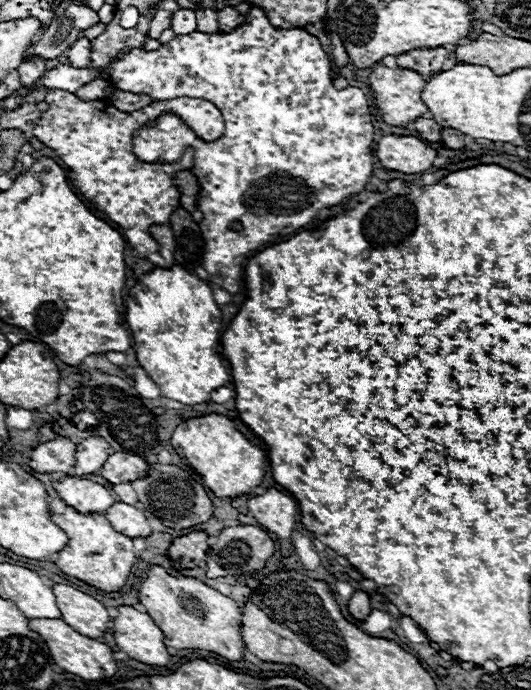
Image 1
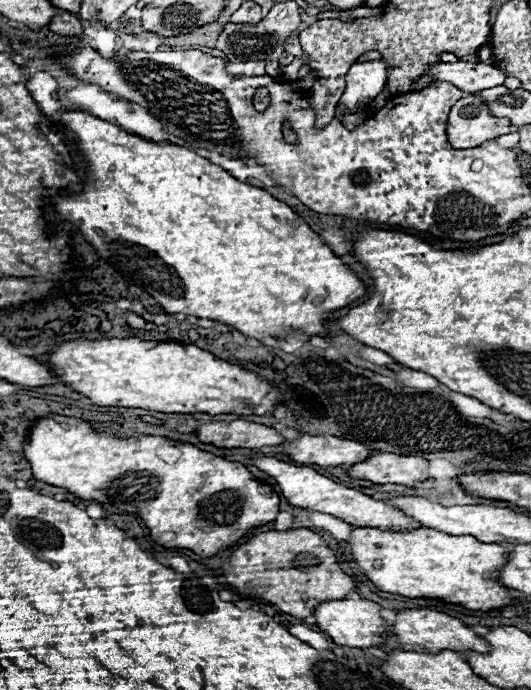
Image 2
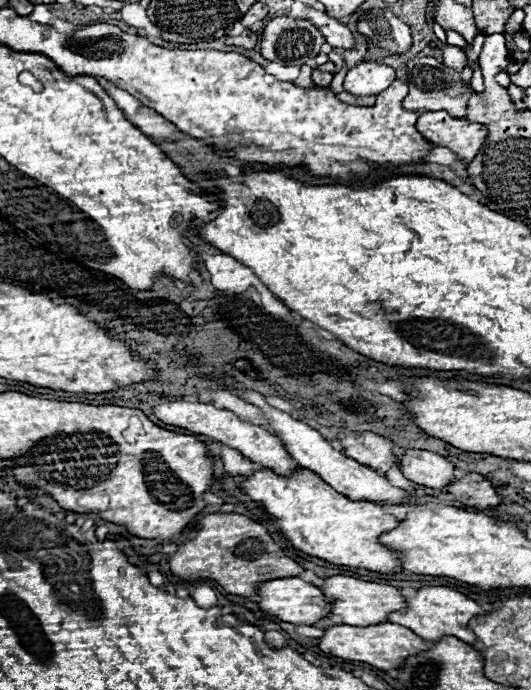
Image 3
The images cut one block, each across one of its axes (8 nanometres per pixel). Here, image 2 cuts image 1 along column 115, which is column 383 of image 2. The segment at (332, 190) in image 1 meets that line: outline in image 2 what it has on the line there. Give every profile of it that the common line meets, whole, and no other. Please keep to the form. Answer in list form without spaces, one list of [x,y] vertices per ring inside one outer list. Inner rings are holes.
[[[382,60],[356,62],[346,74],[346,90],[336,108],[342,120],[342,108],[350,112],[364,110],[386,86],[386,64]]]

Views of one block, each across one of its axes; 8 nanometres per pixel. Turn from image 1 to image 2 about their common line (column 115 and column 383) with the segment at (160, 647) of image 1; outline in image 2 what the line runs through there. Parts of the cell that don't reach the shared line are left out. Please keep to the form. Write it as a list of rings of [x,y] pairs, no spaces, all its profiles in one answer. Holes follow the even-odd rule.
[[[342,598],[342,600],[326,600],[318,604],[312,612],[316,626],[326,632],[336,644],[350,648],[370,648],[384,642],[388,636],[386,620],[380,616],[380,606],[366,598]]]

